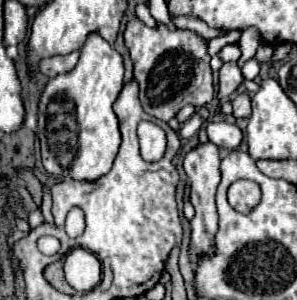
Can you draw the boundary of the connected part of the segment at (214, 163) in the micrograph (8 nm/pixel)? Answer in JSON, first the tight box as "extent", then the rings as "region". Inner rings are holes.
{"extent":[184,143,220,265],"region":[[[212,143],[194,147],[186,155],[186,159],[184,159],[184,171],[188,175],[188,181],[192,183],[190,201],[192,201],[192,205],[196,209],[196,215],[190,221],[190,225],[192,225],[190,259],[192,259],[194,265],[198,265],[200,259],[214,255],[214,235],[218,233],[218,213],[216,213],[216,203],[214,203],[216,187],[220,183],[220,155],[218,155],[218,147],[214,147]]]}

